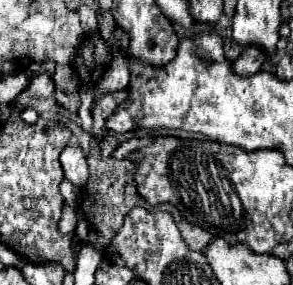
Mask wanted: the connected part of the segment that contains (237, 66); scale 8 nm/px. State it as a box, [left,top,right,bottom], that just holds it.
[232,47,266,77]

